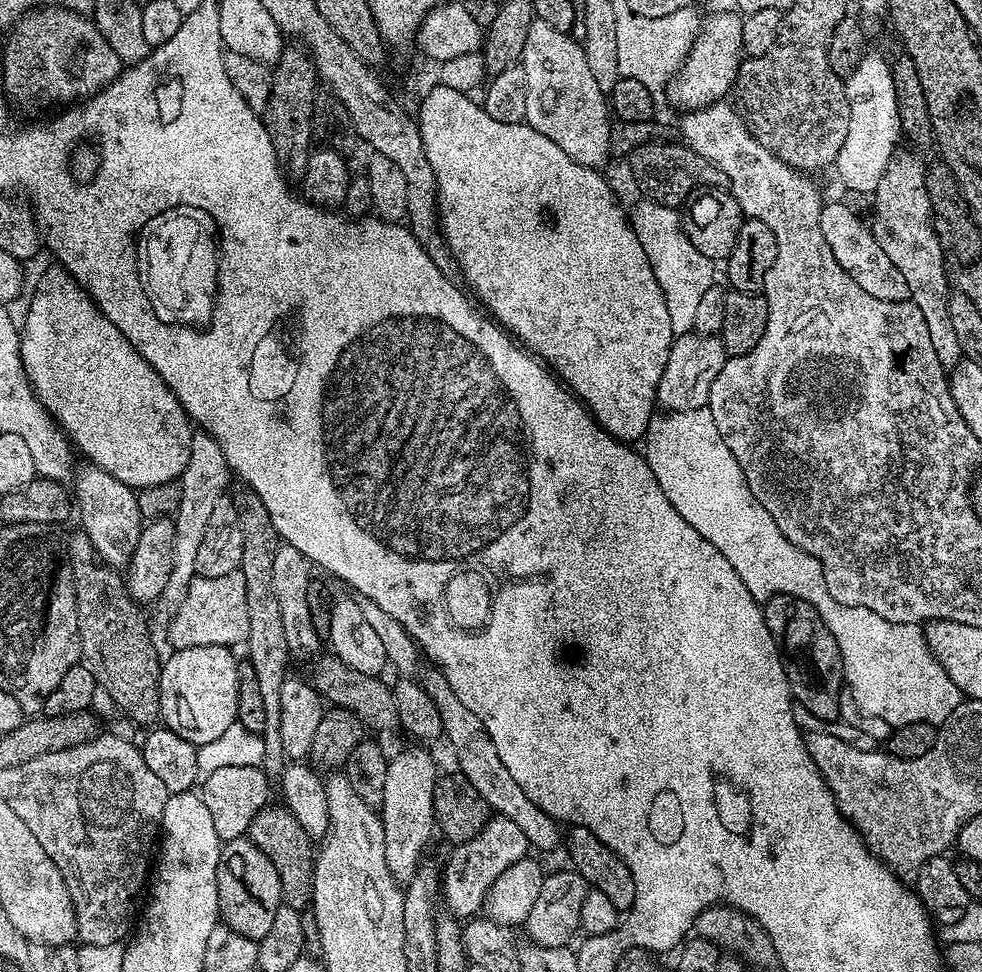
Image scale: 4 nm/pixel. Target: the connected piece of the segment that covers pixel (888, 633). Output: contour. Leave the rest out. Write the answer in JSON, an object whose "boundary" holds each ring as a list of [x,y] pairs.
{"boundary":[[[690,406],[681,412],[665,411],[649,420],[646,441],[648,452],[646,459],[654,478],[662,486],[666,498],[734,566],[738,578],[757,598],[769,596],[790,596],[796,600],[806,601],[822,618],[822,622],[834,634],[836,645],[840,651],[840,663],[844,670],[844,678],[849,693],[857,700],[859,709],[867,715],[882,718],[893,727],[910,724],[943,724],[950,714],[962,702],[962,693],[954,682],[950,682],[950,674],[942,670],[942,666],[932,656],[924,633],[917,625],[886,622],[874,610],[866,610],[862,606],[840,604],[828,592],[824,581],[824,571],[820,560],[809,552],[804,552],[796,544],[792,544],[778,530],[774,518],[766,514],[766,506],[750,494],[750,486],[746,486],[746,478],[740,473],[738,462],[734,462],[734,454],[730,454],[730,446],[722,442],[722,434],[718,434],[718,426],[714,426],[714,414],[706,406]]]}

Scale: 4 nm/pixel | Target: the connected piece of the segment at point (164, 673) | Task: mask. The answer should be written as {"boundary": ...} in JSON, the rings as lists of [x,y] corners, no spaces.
{"boundary":[[[190,646],[189,648],[177,648],[171,654],[169,660],[165,659],[160,666],[160,720],[163,727],[169,728],[174,734],[180,735],[182,738],[194,745],[205,744],[206,742],[214,742],[218,738],[222,738],[222,734],[226,734],[226,730],[230,730],[232,724],[237,723],[236,711],[238,710],[238,682],[240,681],[240,670],[238,660],[232,657],[233,649],[228,646]]]}

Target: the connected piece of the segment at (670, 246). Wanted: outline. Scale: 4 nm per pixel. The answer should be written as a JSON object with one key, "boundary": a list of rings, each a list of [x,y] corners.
{"boundary":[[[644,198],[629,211],[629,220],[638,242],[649,259],[658,284],[662,287],[663,300],[670,313],[673,331],[680,332],[686,324],[693,325],[698,312],[698,302],[713,287],[715,263],[699,253],[698,248],[684,232],[683,219],[675,208],[662,206]]]}

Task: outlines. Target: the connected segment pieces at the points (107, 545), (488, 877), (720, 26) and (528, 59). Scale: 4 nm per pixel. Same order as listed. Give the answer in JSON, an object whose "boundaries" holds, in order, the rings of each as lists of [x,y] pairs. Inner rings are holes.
{"boundaries":[[[[84,462],[84,465],[82,465],[81,468],[79,465],[79,467],[75,469],[74,485],[75,484],[76,484],[76,492],[74,488],[74,504],[75,504],[75,507],[78,509],[78,516],[80,512],[79,527],[90,538],[90,542],[94,546],[94,550],[96,551],[97,557],[99,557],[99,559],[103,561],[103,563],[117,570],[123,569],[125,565],[127,565],[128,561],[131,560],[132,555],[134,554],[134,550],[138,546],[138,538],[140,537],[140,529],[142,527],[142,517],[140,515],[140,507],[138,506],[138,502],[136,501],[136,492],[133,490],[133,488],[131,488],[131,486],[129,486],[129,484],[123,484],[123,482],[120,481],[114,473],[108,472],[106,471],[105,468],[100,468],[98,467],[98,465],[93,464],[91,462]]],[[[499,814],[493,815],[484,828],[470,842],[455,845],[451,849],[452,857],[448,860],[448,866],[442,874],[442,896],[448,899],[448,904],[452,907],[451,915],[456,918],[472,918],[484,903],[484,895],[490,890],[498,878],[514,862],[525,859],[529,855],[530,845],[526,834],[518,830],[510,818]]],[[[735,11],[716,12],[709,20],[705,19],[687,59],[679,72],[667,81],[668,96],[683,110],[705,108],[719,104],[724,96],[733,91],[736,76],[740,72],[744,50],[744,22]]],[[[533,19],[526,34],[522,63],[526,70],[526,123],[534,130],[546,134],[554,146],[562,146],[562,150],[566,150],[574,162],[587,168],[603,169],[603,164],[610,160],[614,124],[610,119],[610,104],[606,93],[598,86],[598,82],[594,82],[590,66],[586,66],[586,54],[581,41],[573,39],[567,32],[554,30],[554,26],[546,22]]]]}

